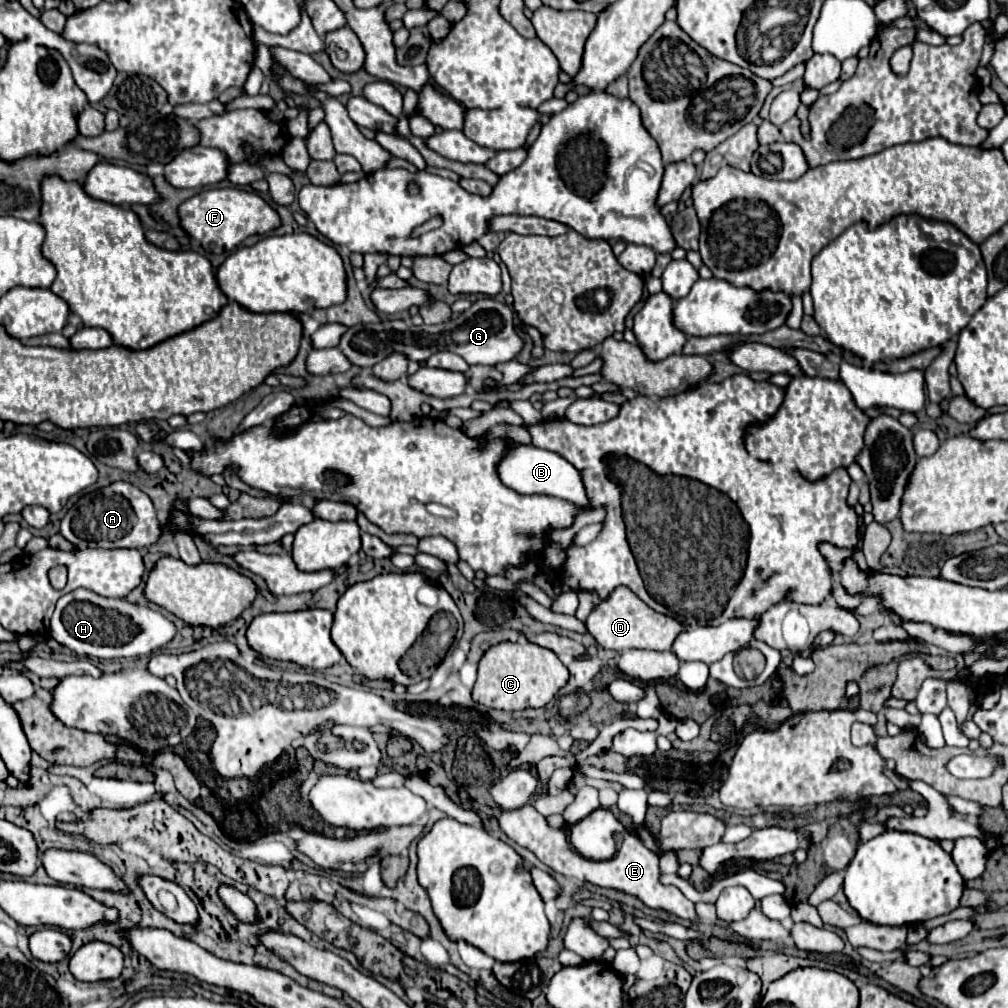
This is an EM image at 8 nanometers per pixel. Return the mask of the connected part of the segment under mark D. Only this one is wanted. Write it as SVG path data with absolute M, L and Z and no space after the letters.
M616 588L610 600L600 602L598 608L586 620L588 634L606 650L626 650L626 648L646 648L646 650L670 650L674 638L682 630L680 622L654 612L650 606L642 604L634 592L628 588Z

